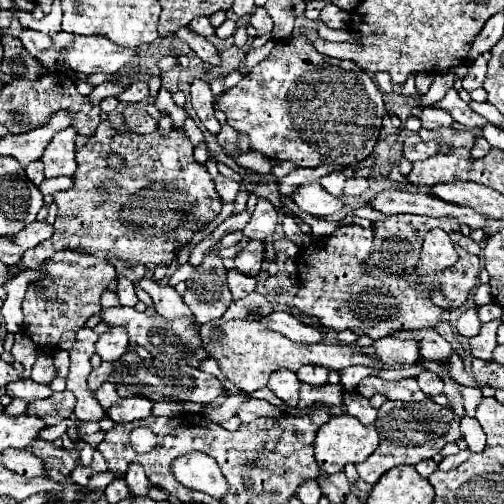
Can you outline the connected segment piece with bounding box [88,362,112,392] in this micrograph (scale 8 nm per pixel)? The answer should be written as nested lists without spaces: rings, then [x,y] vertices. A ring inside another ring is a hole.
[[[102,362],[98,368],[94,368],[92,374],[90,374],[90,378],[88,378],[90,380],[90,390],[96,392],[98,386],[102,386],[108,380],[110,372],[112,372],[112,364],[106,364],[106,362]]]

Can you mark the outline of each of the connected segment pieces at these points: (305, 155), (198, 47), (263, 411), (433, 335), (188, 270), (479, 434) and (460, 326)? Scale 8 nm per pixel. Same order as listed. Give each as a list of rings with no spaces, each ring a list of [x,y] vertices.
[[[304,36],[292,38],[290,42],[278,42],[268,58],[256,64],[248,76],[220,96],[216,108],[226,114],[226,122],[234,130],[242,130],[250,136],[250,144],[256,152],[274,162],[290,160],[296,166],[352,166],[366,160],[378,142],[382,114],[386,114],[382,92],[364,70],[354,62],[334,60],[314,52],[314,46],[306,42]]]
[[[188,26],[180,28],[176,36],[178,36],[180,40],[184,40],[184,42],[196,52],[196,56],[198,56],[202,62],[206,62],[206,64],[210,64],[210,66],[220,66],[222,60],[220,60],[218,50],[216,50],[204,36],[194,36],[194,32],[190,32]]]
[[[246,400],[246,402],[242,402],[236,416],[240,416],[242,422],[250,422],[260,416],[282,416],[282,412],[278,410],[278,406],[272,406],[264,400]]]
[[[422,328],[422,330],[398,330],[392,332],[390,336],[398,340],[416,340],[418,342],[418,352],[422,358],[430,360],[448,360],[452,354],[452,346],[432,328]]]
[[[184,264],[184,266],[180,266],[180,268],[178,268],[178,270],[176,270],[176,272],[174,272],[170,278],[168,278],[168,284],[170,284],[170,286],[176,286],[178,282],[186,280],[186,278],[188,278],[192,272],[194,272],[194,268],[192,268],[190,264]]]
[[[464,416],[462,418],[462,434],[464,434],[464,442],[468,444],[468,448],[472,452],[482,452],[486,448],[486,434],[482,432],[478,420]]]
[[[468,308],[456,322],[456,332],[460,336],[472,338],[480,332],[480,320],[478,320],[478,310],[476,308]]]

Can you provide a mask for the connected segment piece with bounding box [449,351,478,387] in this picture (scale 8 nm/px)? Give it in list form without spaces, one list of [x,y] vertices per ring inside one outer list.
[[[453,352],[453,359],[450,360],[449,364],[449,374],[457,383],[469,387],[478,387],[476,380],[465,370],[462,358],[457,352]]]

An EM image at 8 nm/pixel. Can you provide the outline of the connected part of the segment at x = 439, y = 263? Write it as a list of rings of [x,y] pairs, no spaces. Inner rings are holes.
[[[434,228],[426,234],[426,240],[424,240],[424,246],[420,252],[418,274],[442,272],[444,268],[452,266],[456,260],[458,260],[458,254],[454,250],[450,236],[444,230]]]

